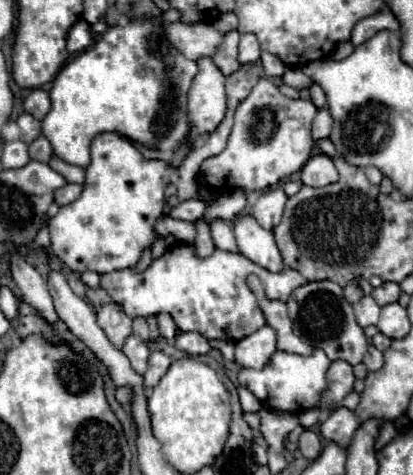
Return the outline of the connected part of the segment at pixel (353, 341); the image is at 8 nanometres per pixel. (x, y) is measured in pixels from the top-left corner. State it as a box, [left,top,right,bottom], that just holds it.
[287,281,367,365]

